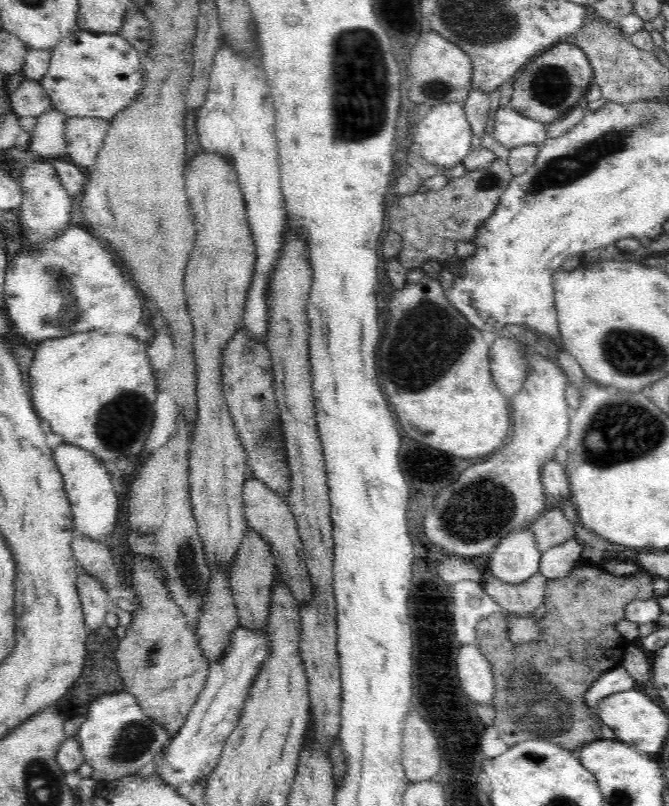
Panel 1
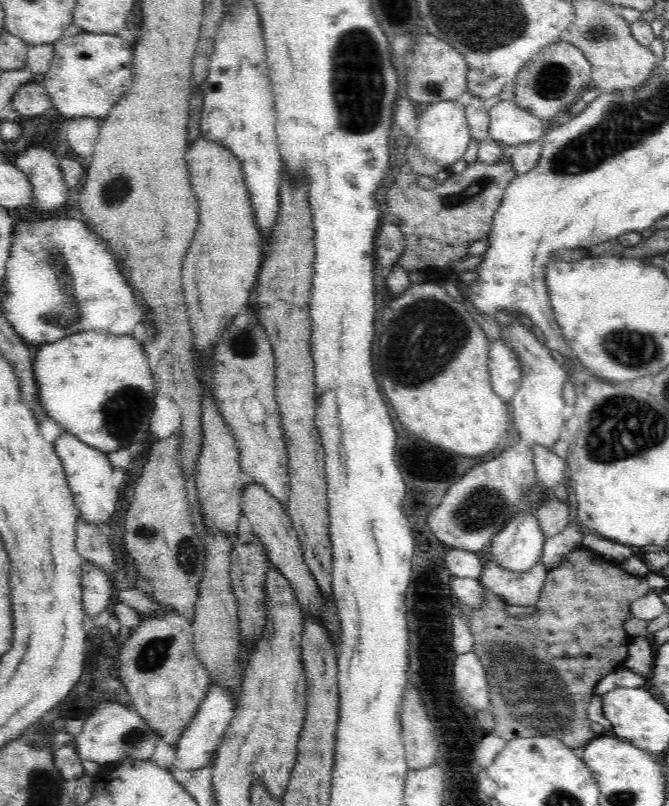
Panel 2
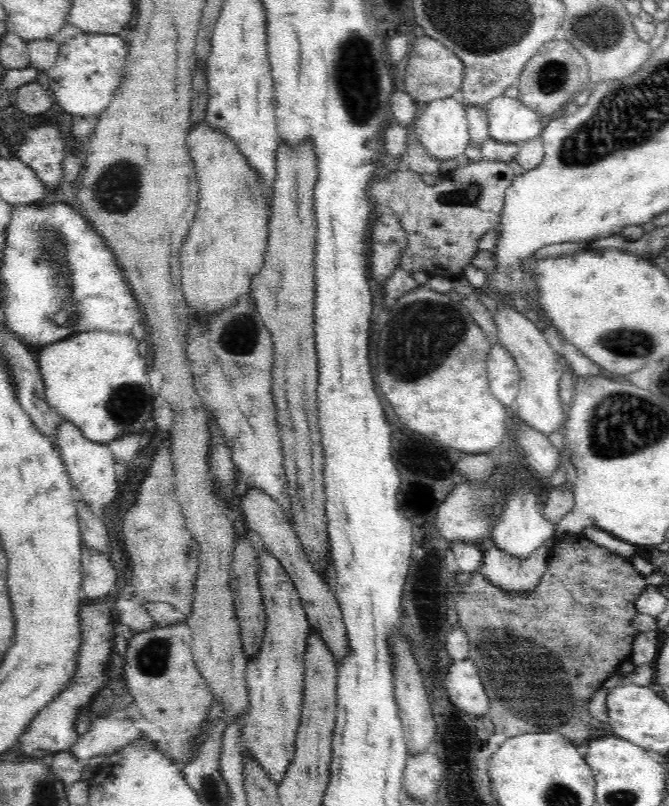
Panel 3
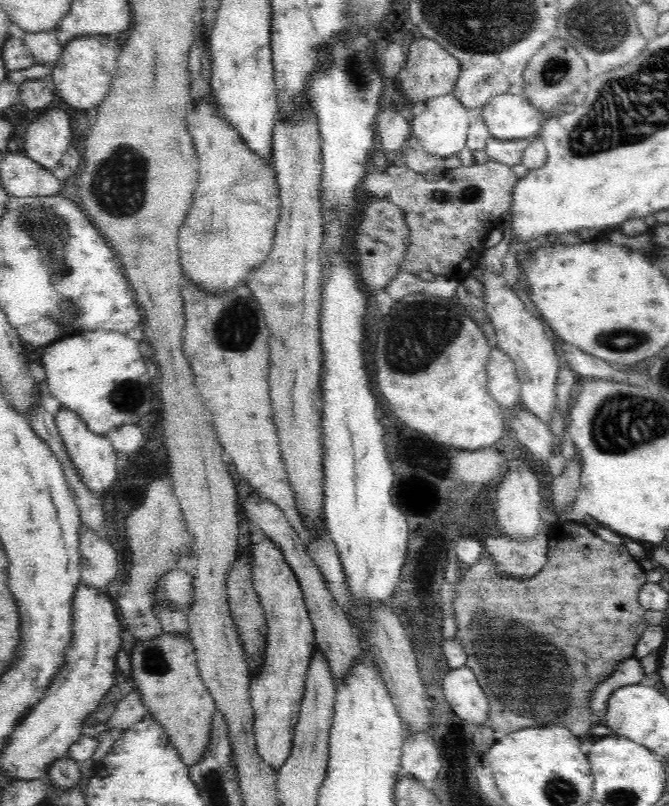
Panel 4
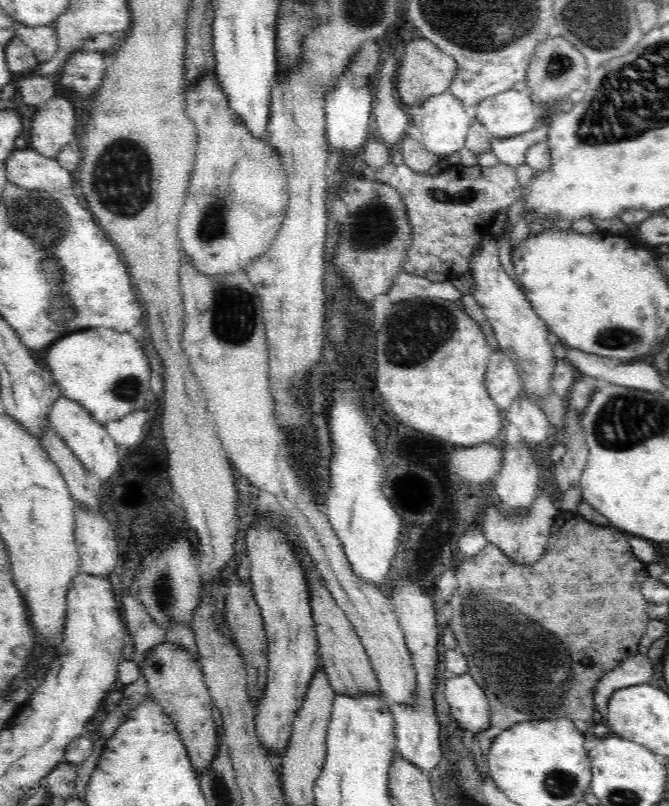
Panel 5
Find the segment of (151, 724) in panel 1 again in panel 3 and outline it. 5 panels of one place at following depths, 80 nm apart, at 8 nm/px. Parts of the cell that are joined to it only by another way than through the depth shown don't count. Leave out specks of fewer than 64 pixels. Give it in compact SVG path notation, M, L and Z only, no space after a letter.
M108 714L96 717L88 724L88 730L84 734L79 734L69 749L79 760L118 754L126 744L132 744L134 740L140 740L144 736L130 717Z

